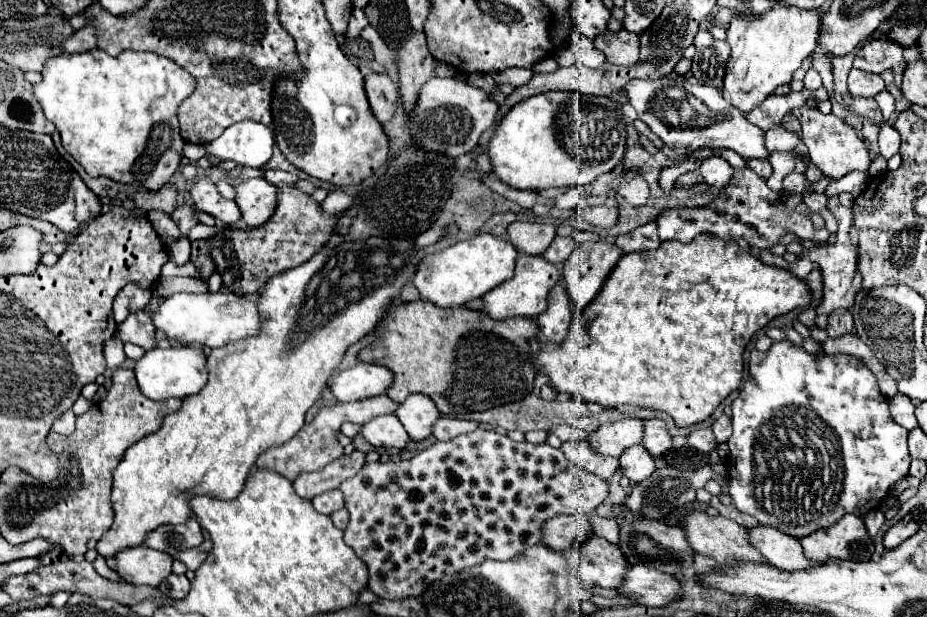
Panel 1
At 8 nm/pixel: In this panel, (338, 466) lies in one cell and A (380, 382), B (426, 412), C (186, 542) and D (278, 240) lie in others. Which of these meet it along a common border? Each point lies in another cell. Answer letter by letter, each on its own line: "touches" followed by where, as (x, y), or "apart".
A: apart
B: apart
C: apart
D: apart

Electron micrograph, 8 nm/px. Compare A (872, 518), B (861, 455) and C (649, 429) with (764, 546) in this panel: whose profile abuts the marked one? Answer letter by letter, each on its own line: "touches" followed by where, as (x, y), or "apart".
A: apart
B: touches (779, 530)
C: apart

